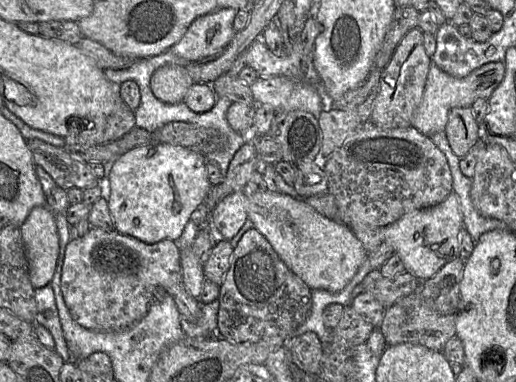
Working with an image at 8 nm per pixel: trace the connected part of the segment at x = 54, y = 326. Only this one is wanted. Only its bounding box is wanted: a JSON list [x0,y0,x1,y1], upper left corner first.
[34,283,73,363]

